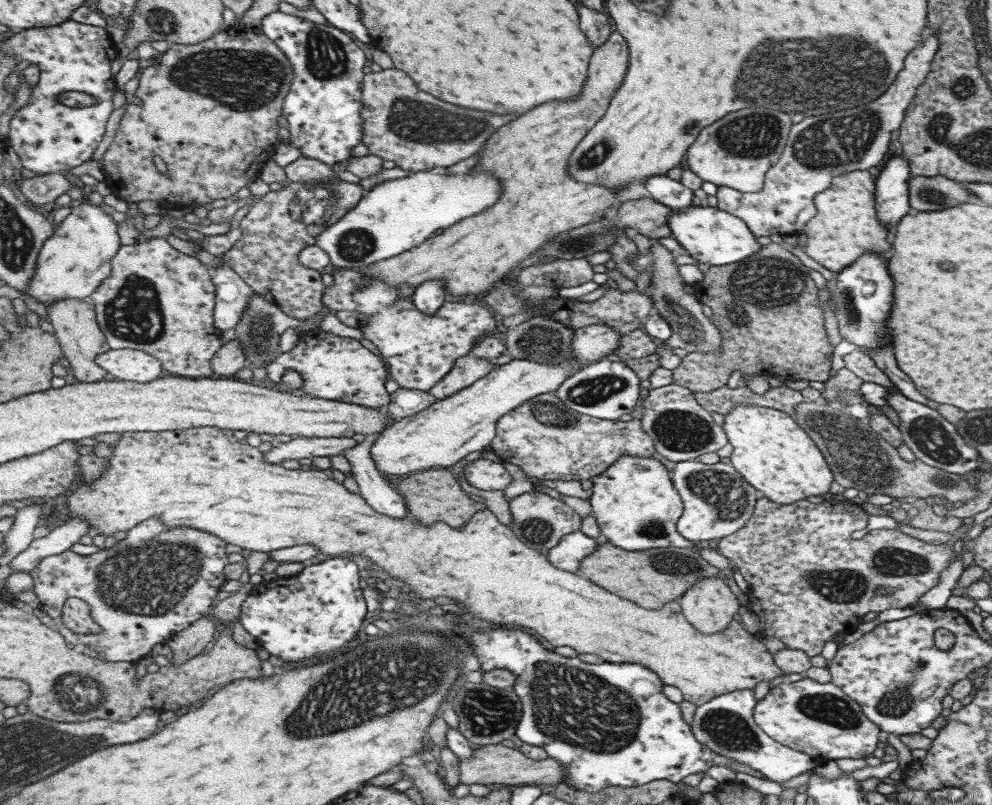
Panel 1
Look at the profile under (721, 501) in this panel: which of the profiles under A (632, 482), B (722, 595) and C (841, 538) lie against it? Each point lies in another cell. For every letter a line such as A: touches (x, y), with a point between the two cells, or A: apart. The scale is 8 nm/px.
A: touches (679, 515)
B: apart
C: touches (744, 522)

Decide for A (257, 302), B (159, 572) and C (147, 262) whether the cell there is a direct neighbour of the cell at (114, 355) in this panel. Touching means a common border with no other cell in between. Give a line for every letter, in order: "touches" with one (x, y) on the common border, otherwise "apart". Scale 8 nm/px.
A: apart
B: apart
C: touches (144, 351)

